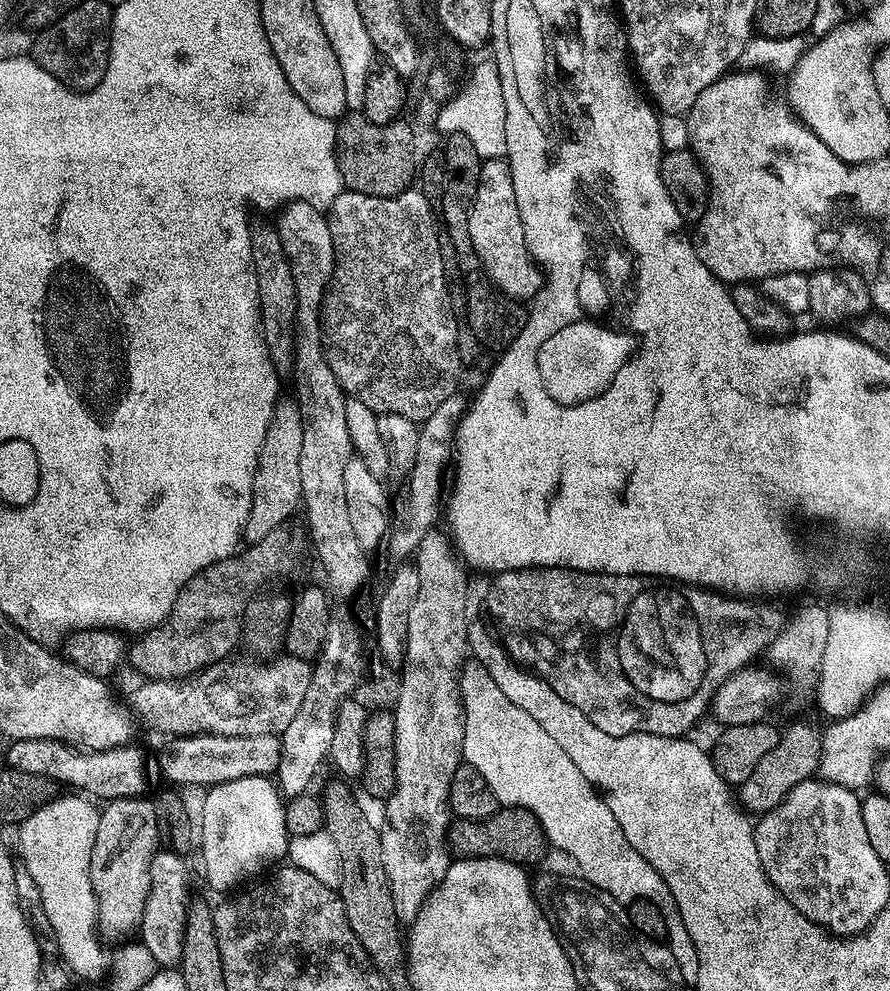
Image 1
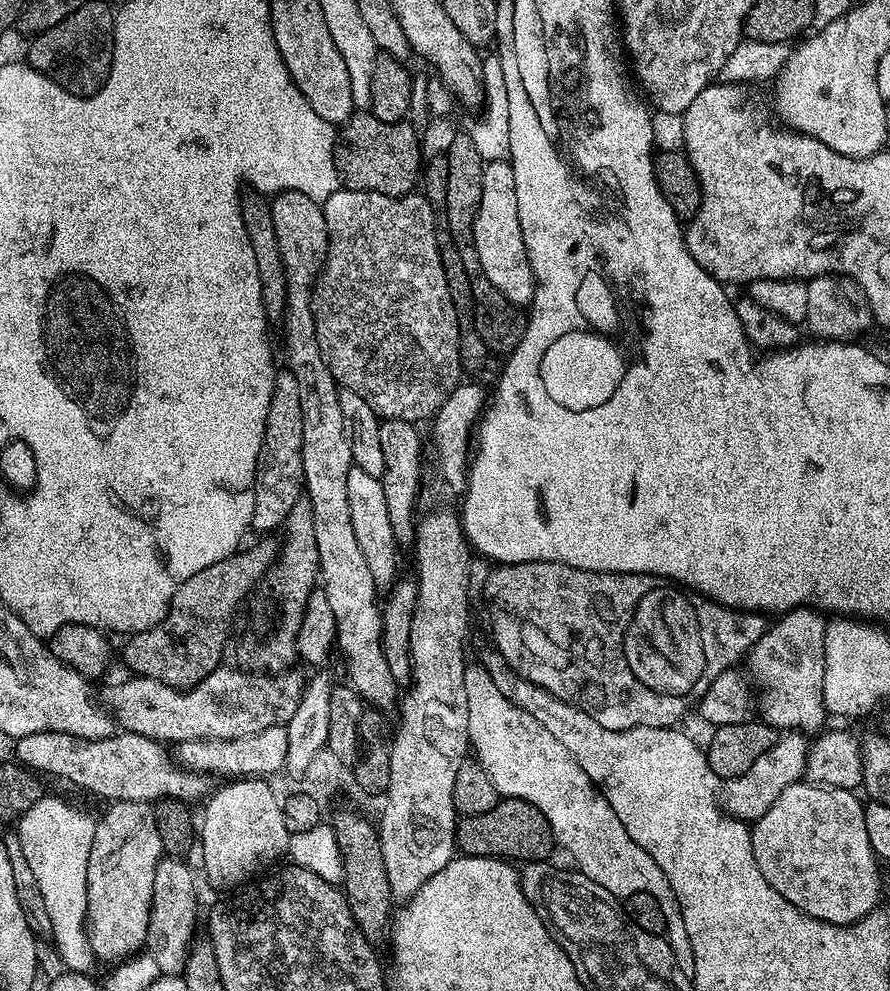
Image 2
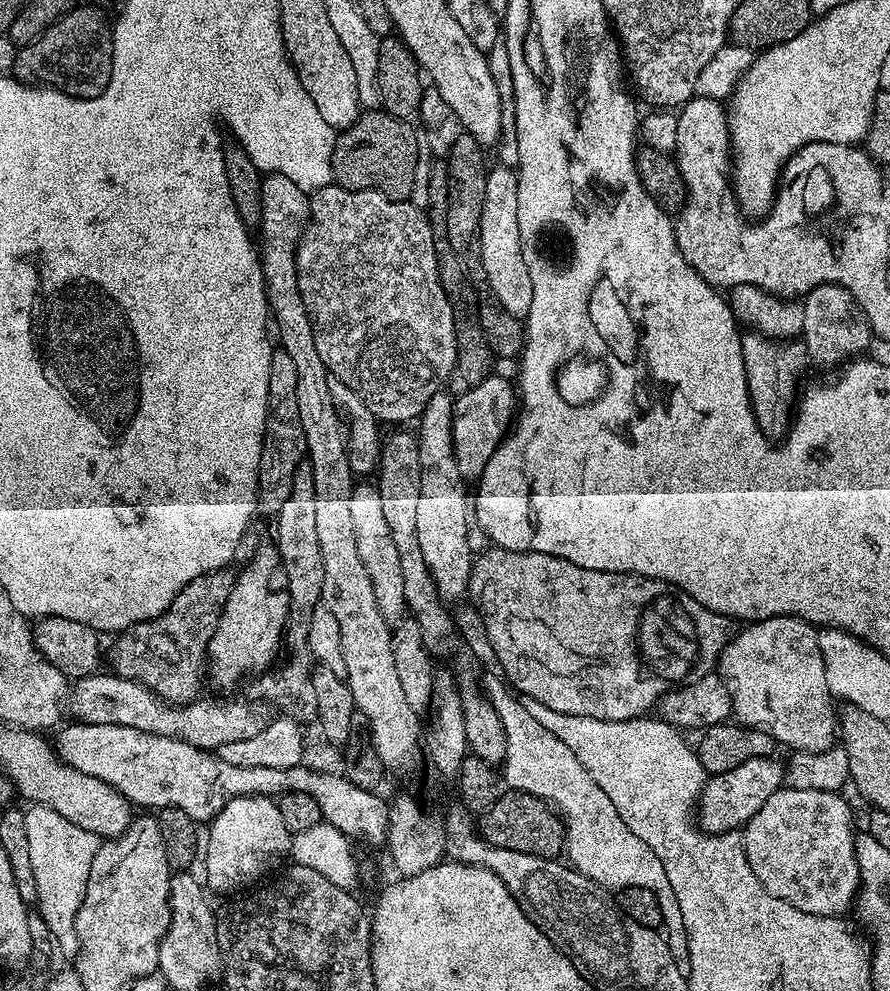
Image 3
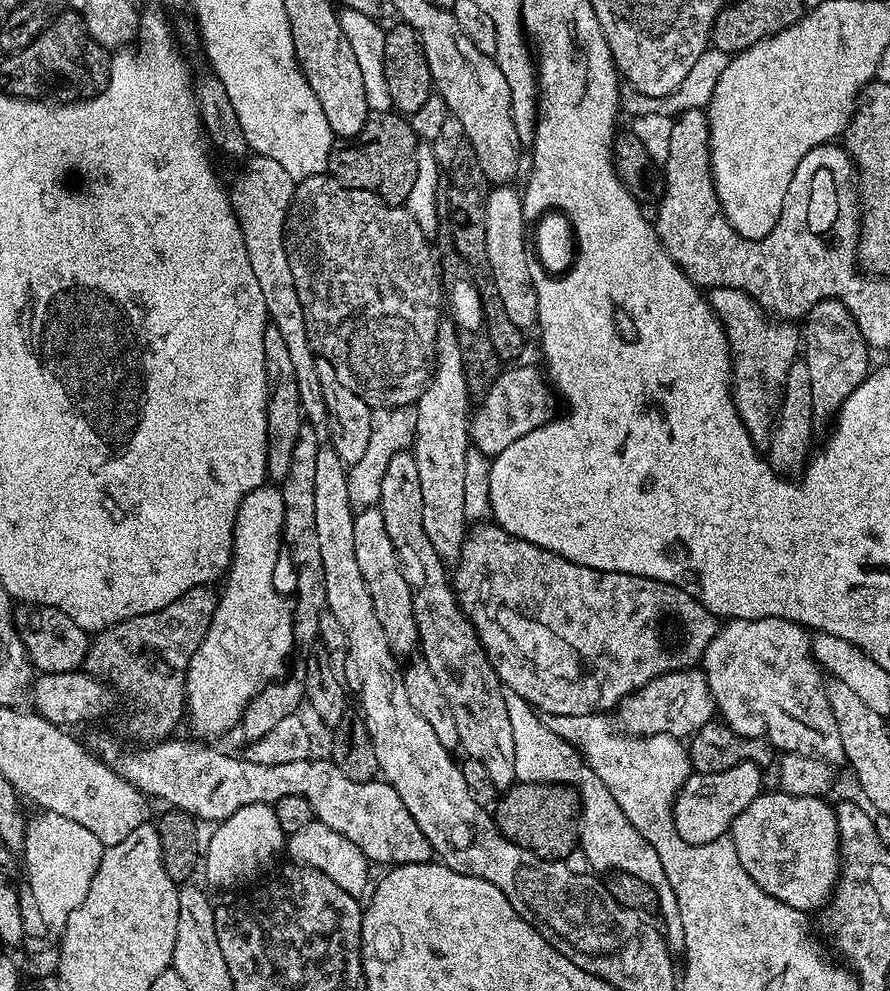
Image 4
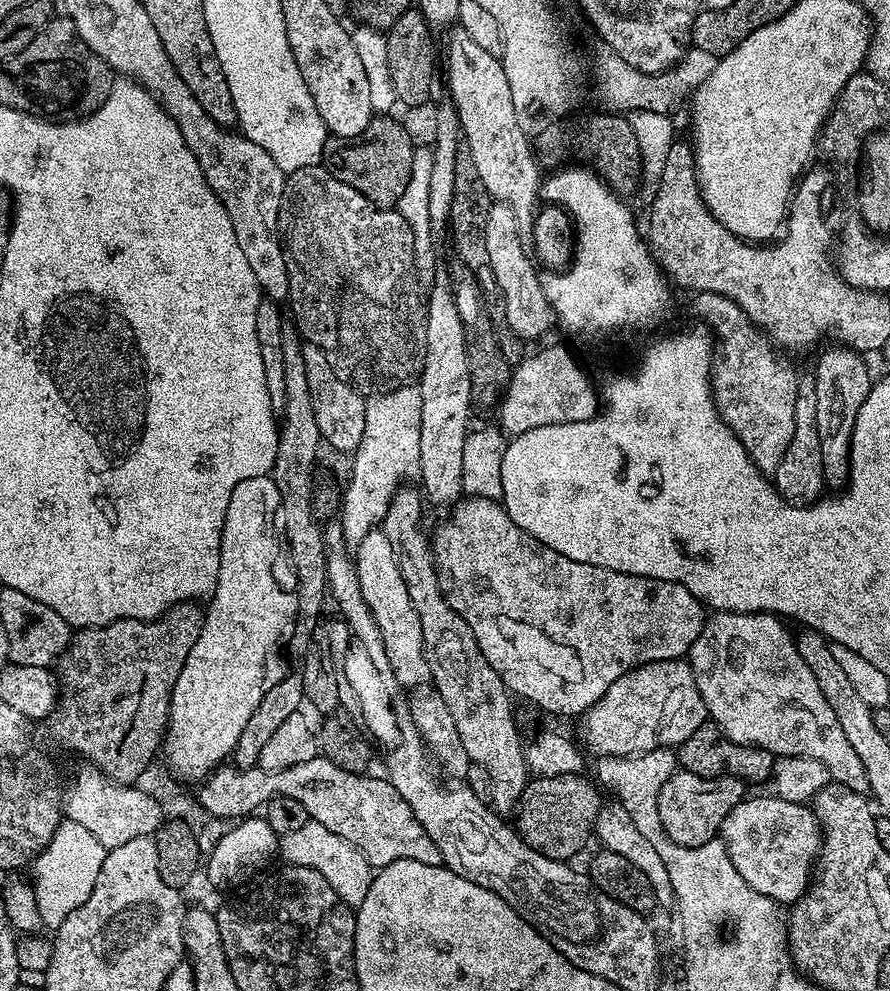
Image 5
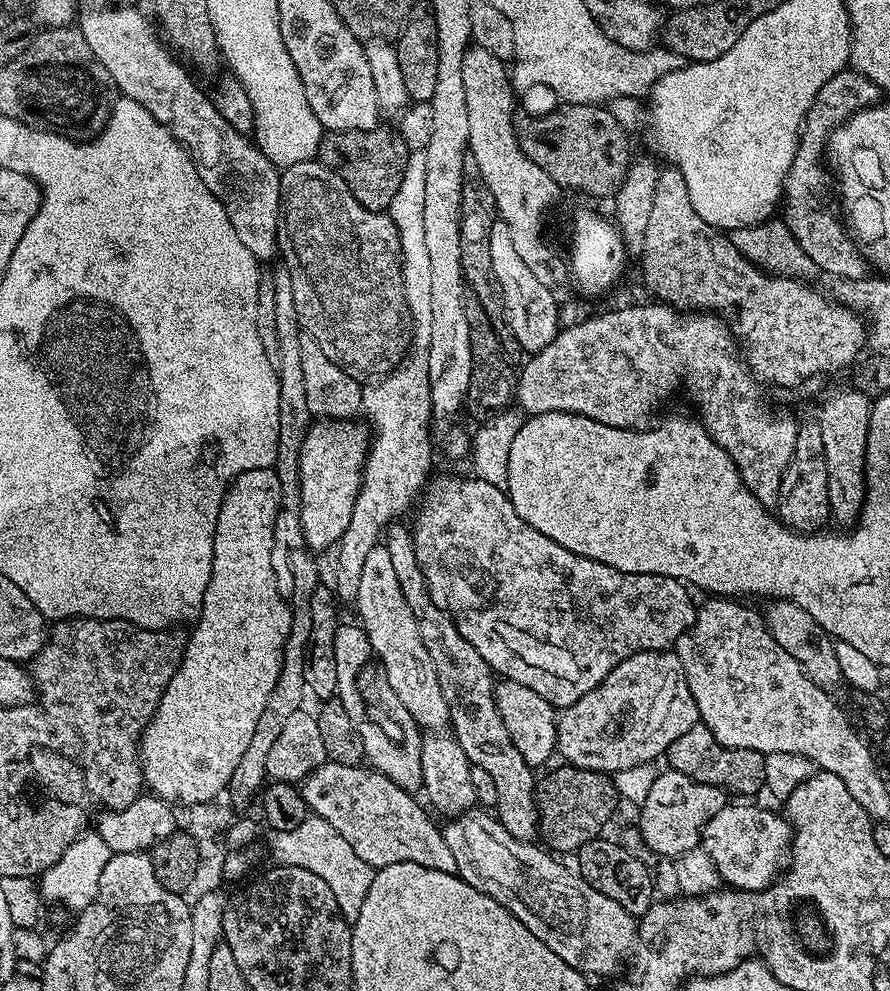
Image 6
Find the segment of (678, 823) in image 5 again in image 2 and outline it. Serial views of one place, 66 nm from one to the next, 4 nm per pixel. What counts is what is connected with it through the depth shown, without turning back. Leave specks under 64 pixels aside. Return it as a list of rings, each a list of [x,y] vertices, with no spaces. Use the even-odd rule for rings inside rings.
[[[785,731],[777,739],[776,744],[770,746],[770,750],[766,750],[766,754],[761,754],[754,761],[754,766],[750,766],[750,770],[746,770],[746,774],[727,781],[727,815],[729,812],[734,819],[748,820],[747,822],[755,822],[758,818],[762,818],[762,814],[766,814],[766,810],[770,810],[770,806],[774,806],[774,802],[778,802],[778,797],[782,794],[782,790],[786,790],[786,786],[794,786],[805,779],[809,747],[810,740],[805,733]]]

